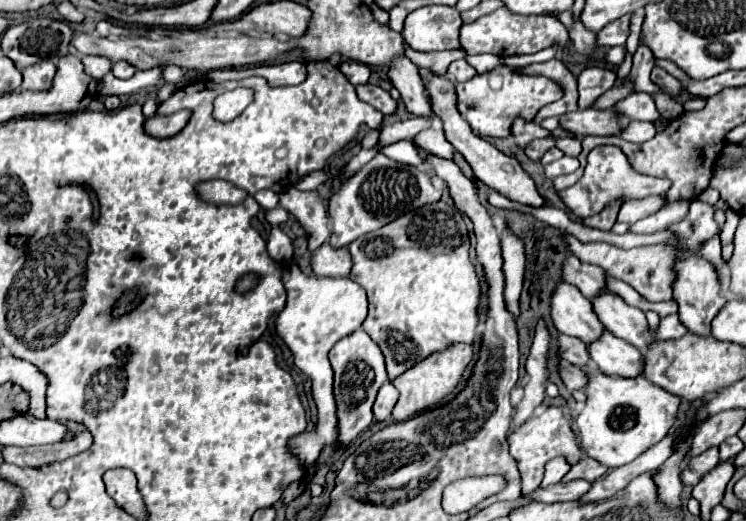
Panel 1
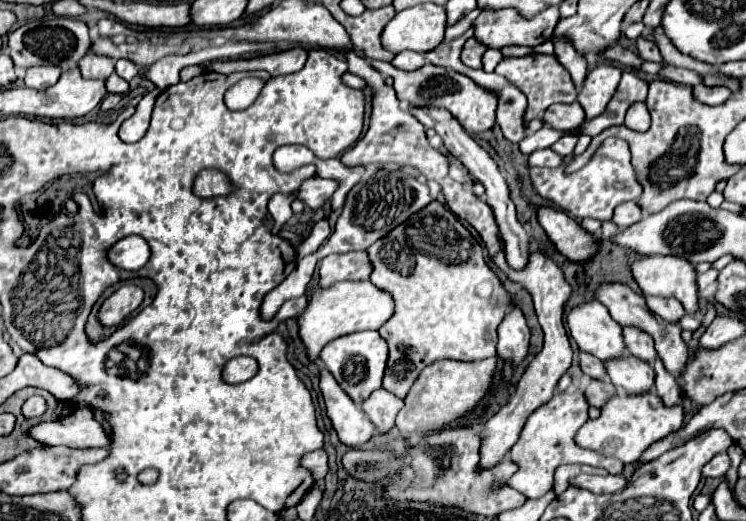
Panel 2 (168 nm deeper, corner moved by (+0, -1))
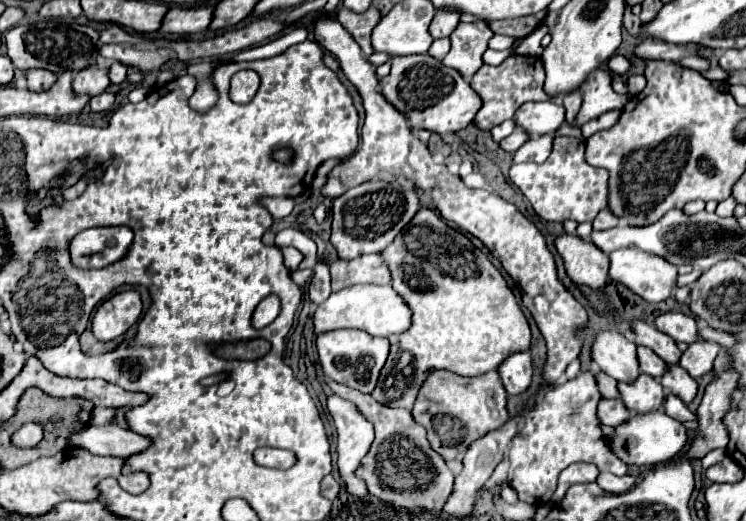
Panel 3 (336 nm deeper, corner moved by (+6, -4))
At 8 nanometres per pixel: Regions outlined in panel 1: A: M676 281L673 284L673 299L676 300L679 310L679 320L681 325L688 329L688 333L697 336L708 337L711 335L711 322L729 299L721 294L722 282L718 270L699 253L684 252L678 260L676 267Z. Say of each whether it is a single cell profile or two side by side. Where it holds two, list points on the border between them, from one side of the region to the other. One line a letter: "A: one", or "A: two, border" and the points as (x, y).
A: one

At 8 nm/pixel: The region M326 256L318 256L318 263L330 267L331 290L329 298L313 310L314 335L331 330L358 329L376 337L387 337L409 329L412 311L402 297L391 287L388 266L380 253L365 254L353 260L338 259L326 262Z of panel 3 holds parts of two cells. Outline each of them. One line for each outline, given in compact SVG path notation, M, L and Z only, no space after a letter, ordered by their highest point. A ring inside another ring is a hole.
M380 253L365 254L353 260L338 259L326 262L326 256L318 256L318 263L330 267L331 290L337 291L355 285L391 285L390 271Z
M355 285L332 291L323 304L313 310L314 335L331 330L358 329L376 337L387 337L409 329L412 311L391 285Z

